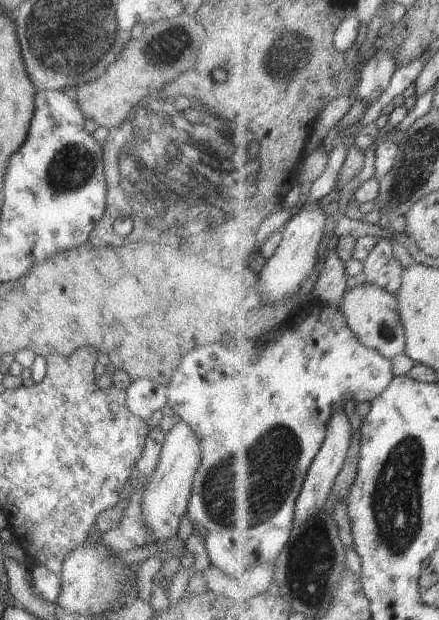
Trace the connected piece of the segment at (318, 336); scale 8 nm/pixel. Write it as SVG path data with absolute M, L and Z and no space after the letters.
M319 300L309 303L306 311L308 314L304 318L297 317L292 322L290 318L280 316L264 324L255 325L257 329L249 331L249 337L247 337L247 331L245 331L247 327L244 325L241 327L241 331L238 331L229 339L194 347L183 356L183 359L171 374L167 385L165 385L166 405L171 408L172 413L180 417L180 421L184 421L191 428L200 445L200 460L192 477L184 515L192 523L194 531L202 537L203 549L206 551L209 565L221 570L223 574L228 575L230 578L233 575L238 575L240 571L247 573L257 564L273 564L278 560L279 555L285 549L285 545L291 539L291 531L294 529L295 506L299 494L302 493L308 471L315 458L318 457L323 442L326 441L327 426L330 425L331 418L337 412L344 411L343 407L351 399L356 403L361 403L361 401L371 403L390 386L394 378L391 370L393 369L391 360L386 359L379 351L371 349L359 341L358 336L354 335L354 331L350 328L350 324L339 306L327 303L325 300Z

